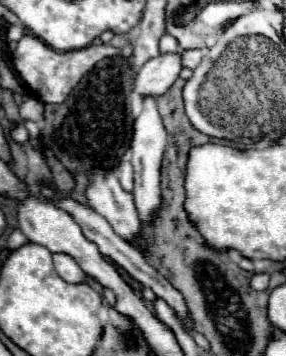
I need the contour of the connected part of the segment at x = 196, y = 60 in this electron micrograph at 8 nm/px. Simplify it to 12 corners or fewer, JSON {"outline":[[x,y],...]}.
{"outline":[[180,50],[182,66],[196,68],[202,60],[200,50]]}

